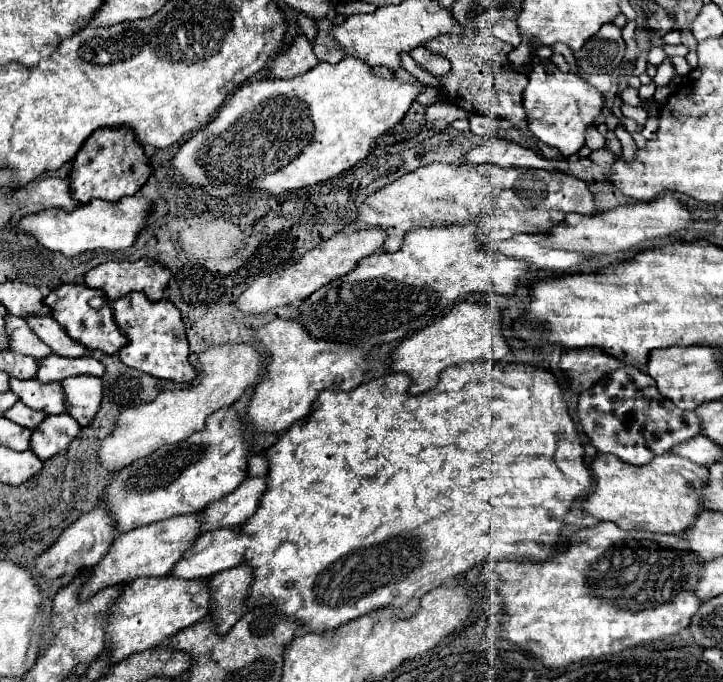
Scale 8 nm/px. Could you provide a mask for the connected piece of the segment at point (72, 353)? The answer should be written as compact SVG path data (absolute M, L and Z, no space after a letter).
M29 316L27 324L53 350L53 354L67 358L89 354L89 350L85 346L79 346L73 338L69 338L69 334L51 316Z

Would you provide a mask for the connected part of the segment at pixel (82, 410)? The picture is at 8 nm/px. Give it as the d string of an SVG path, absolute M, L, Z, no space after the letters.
M71 376L61 382L65 394L67 414L71 414L81 426L87 426L95 418L101 402L101 378L97 376Z

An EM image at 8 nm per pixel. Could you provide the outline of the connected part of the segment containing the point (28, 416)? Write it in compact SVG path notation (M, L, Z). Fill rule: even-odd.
M17 402L15 406L11 406L5 414L3 414L7 420L19 424L19 426L25 426L25 428L35 428L43 418L45 414L39 412L39 410L31 410L29 406L25 406L23 402Z

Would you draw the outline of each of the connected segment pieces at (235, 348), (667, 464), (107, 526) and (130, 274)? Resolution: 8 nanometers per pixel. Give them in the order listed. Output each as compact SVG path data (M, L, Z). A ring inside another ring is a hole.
M251 344L211 346L207 352L199 354L199 362L203 368L203 378L197 386L159 392L153 402L129 408L119 416L115 430L97 450L99 464L105 470L121 470L131 462L149 456L161 446L177 444L189 438L195 430L203 430L205 418L209 414L231 406L245 392L245 388L255 386L263 372L263 356Z
M595 454L591 460L591 472L595 486L583 498L581 508L595 516L601 522L613 522L623 530L647 530L655 534L681 534L691 526L691 518L703 510L699 492L707 486L707 468L699 466L687 458L679 458L677 454L661 454L643 466L627 466L619 462L619 458L609 454Z
M99 506L81 518L77 518L69 528L63 530L63 534L35 558L35 568L43 578L59 578L59 576L79 576L83 570L95 566L105 552L109 550L111 542L117 538L115 526L111 522L111 516L107 514L105 506Z
M141 258L137 262L105 262L85 274L89 288L99 288L113 302L129 292L145 292L149 300L161 300L171 272L159 262Z

